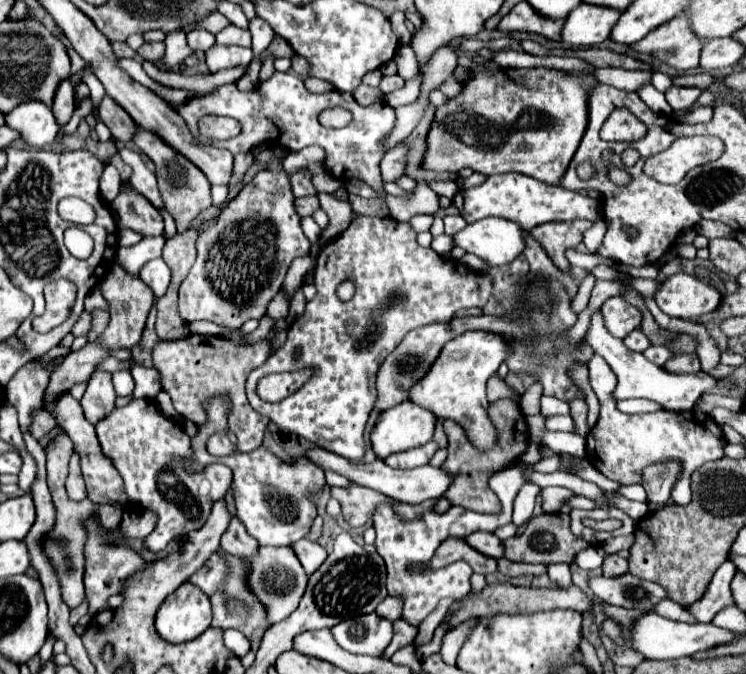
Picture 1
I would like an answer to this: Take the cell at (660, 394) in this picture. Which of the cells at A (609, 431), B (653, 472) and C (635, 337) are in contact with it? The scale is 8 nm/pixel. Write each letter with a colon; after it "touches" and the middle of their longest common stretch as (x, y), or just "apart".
A: touches (612, 370)
B: apart
C: touches (630, 348)

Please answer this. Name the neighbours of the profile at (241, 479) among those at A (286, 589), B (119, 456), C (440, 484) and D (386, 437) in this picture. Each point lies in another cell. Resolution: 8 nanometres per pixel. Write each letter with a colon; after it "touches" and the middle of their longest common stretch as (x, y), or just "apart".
A: touches (274, 545)
B: touches (203, 466)
C: touches (313, 463)
D: apart

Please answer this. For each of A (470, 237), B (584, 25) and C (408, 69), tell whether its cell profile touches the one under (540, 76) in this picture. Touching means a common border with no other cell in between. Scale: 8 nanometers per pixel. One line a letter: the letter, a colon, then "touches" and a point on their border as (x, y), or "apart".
A: apart
B: apart
C: apart

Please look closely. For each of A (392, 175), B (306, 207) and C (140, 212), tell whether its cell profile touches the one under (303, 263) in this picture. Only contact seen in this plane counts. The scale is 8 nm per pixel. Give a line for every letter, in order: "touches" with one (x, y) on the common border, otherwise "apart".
A: apart
B: apart
C: apart

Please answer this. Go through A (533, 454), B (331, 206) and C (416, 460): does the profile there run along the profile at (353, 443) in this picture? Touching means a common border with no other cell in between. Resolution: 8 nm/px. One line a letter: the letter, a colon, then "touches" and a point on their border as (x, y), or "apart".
A: apart
B: touches (340, 233)
C: apart

